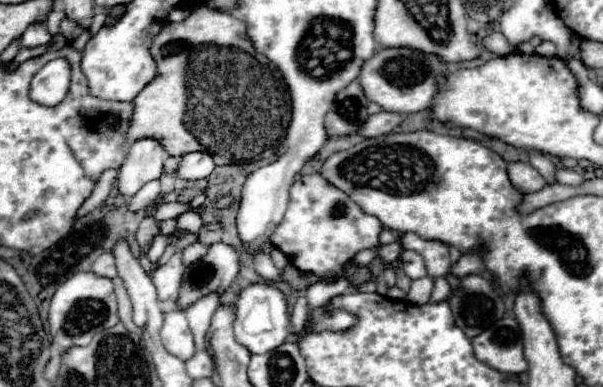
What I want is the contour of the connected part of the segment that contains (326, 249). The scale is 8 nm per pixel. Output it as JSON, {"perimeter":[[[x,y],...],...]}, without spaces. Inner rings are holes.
{"perimeter":[[[311,173],[291,185],[289,207],[273,233],[273,245],[283,251],[299,271],[329,279],[313,283],[307,289],[309,311],[315,311],[331,297],[351,291],[349,281],[343,277],[345,265],[351,263],[359,251],[379,247],[381,231],[383,225],[379,219],[365,215],[343,191],[337,191],[337,187],[325,183],[319,173]]]}

